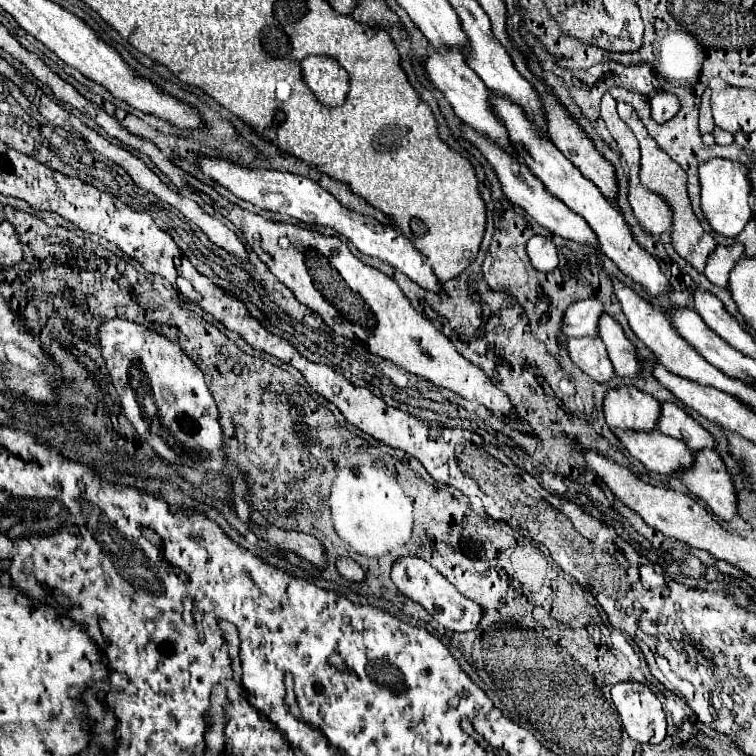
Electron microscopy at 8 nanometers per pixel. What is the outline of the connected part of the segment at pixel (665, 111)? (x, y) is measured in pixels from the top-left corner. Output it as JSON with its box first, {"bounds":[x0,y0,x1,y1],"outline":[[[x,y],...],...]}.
{"bounds":[649,92,679,124],"outline":[[[655,92],[649,98],[649,104],[651,104],[651,116],[657,124],[669,122],[679,110],[679,100],[667,92]]]}

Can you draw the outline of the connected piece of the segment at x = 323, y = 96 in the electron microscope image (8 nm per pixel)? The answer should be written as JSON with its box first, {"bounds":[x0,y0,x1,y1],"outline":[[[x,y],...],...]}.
{"bounds":[301,56,347,106],"outline":[[[307,56],[301,60],[301,74],[307,88],[323,106],[339,106],[347,94],[347,72],[327,56]]]}

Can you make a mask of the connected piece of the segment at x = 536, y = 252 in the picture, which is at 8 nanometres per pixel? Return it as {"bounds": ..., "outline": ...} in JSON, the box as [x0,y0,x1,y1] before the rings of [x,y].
{"bounds":[527,236,559,272],"outline":[[[533,236],[527,242],[527,256],[531,264],[541,272],[551,272],[559,264],[555,244],[545,236]]]}

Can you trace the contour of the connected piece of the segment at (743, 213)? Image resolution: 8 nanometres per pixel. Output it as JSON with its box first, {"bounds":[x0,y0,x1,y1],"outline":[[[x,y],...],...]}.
{"bounds":[699,158,751,238],"outline":[[[711,158],[707,160],[707,164],[699,166],[699,182],[701,182],[701,212],[703,218],[709,222],[711,230],[727,238],[737,238],[751,218],[751,208],[747,204],[751,186],[747,182],[743,166],[733,160]]]}

